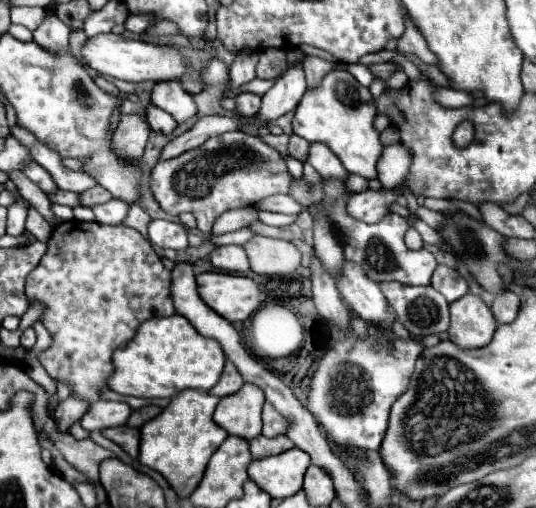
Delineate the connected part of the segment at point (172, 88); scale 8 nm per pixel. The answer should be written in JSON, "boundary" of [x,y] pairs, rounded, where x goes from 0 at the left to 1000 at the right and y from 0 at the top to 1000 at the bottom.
{"boundary":[[[326,157],[289,161],[282,173],[282,201],[315,220],[330,240],[345,240],[368,220],[360,193]]]}

